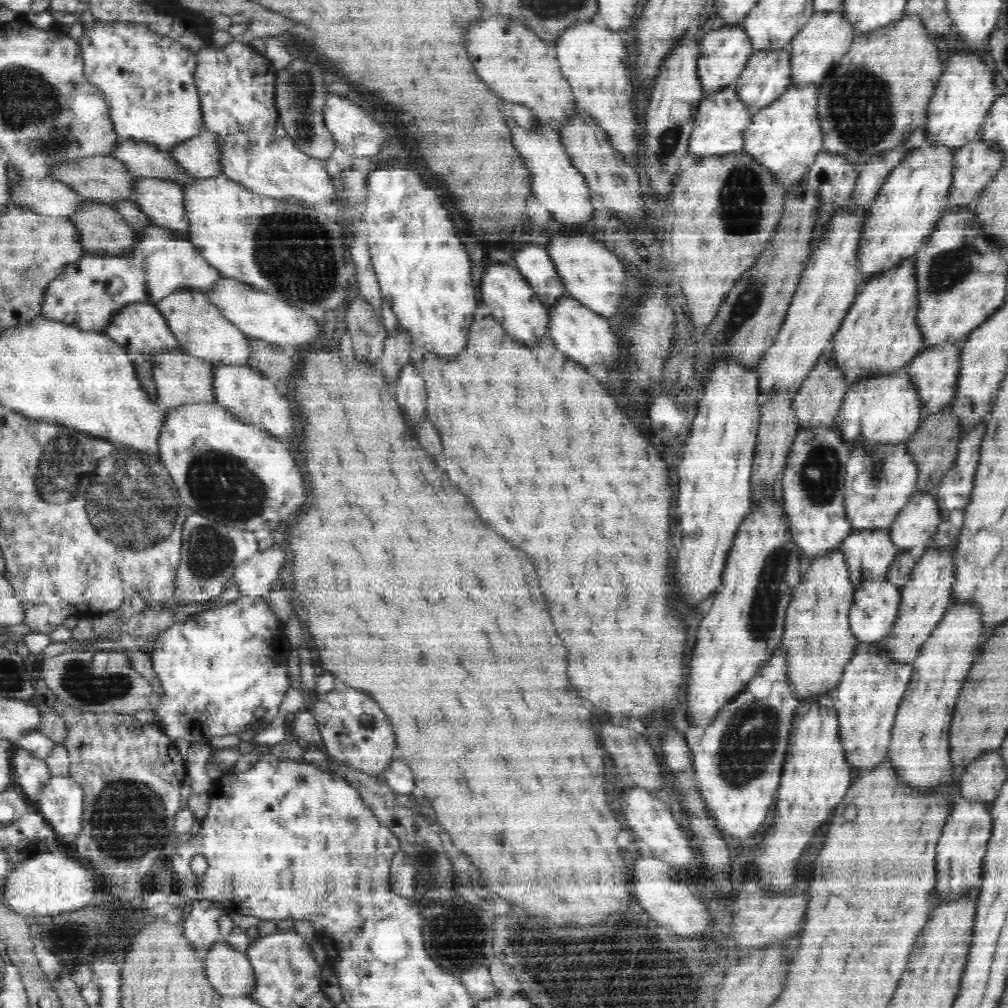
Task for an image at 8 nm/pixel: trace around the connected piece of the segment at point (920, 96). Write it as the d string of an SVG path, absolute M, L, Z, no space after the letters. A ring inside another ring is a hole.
M903 13L886 25L858 33L848 52L835 63L819 86L817 97L823 148L837 150L850 160L864 164L870 156L908 140L912 130L927 122L929 102L944 70L941 46L941 39L930 33L919 14Z

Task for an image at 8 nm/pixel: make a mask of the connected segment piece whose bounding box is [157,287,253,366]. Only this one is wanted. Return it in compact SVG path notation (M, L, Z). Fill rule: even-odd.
M193 287L178 288L162 298L157 306L165 315L169 327L175 332L186 354L222 366L249 366L249 358L253 352L250 337L222 314L209 294Z

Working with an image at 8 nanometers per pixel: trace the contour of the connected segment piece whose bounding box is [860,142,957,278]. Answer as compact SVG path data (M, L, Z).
M941 142L914 146L890 171L865 222L860 261L866 278L897 266L903 258L913 256L923 246L939 218L949 209L956 150L956 146Z

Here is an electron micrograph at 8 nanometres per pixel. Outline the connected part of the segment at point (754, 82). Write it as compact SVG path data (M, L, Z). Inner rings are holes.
M790 45L756 50L735 82L739 97L754 115L759 108L778 98L792 83L793 66Z

